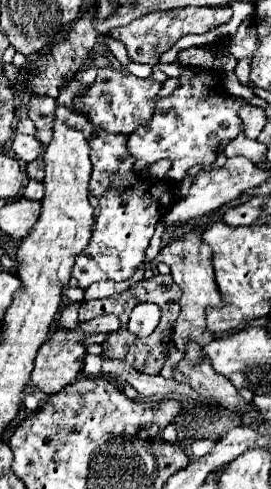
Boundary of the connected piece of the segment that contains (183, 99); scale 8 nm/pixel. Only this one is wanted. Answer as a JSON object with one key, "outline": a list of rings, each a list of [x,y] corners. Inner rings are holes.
{"outline":[[[179,63],[179,67],[179,87],[169,97],[161,99],[155,107],[153,117],[127,137],[127,149],[135,159],[133,171],[141,171],[145,165],[152,163],[148,174],[162,179],[168,172],[166,179],[172,181],[172,184],[178,184],[189,167],[215,161],[215,149],[219,143],[225,141],[225,137],[237,137],[243,131],[237,131],[237,127],[245,127],[239,117],[239,109],[249,105],[243,97],[229,95],[223,89],[223,73],[183,63]],[[165,137],[171,139],[165,141]]]}

